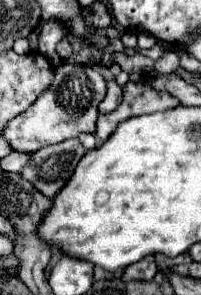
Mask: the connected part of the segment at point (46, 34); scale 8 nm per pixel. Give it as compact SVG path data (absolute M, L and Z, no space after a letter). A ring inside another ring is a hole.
M43 21L39 29L39 53L49 59L53 67L61 63L61 57L55 51L55 45L65 37L63 25L57 25L57 21Z

